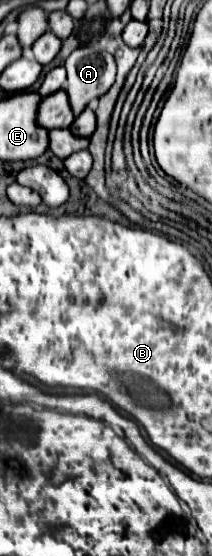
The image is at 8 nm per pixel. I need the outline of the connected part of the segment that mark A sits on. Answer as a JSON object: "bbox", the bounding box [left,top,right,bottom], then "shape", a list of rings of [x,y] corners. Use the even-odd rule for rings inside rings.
{"bbox":[65,48,115,116],"shape":[[[77,48],[65,62],[67,70],[67,94],[75,116],[85,106],[103,96],[115,82],[115,60],[109,52],[97,52],[93,48]]]}

